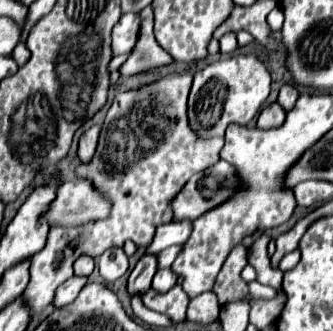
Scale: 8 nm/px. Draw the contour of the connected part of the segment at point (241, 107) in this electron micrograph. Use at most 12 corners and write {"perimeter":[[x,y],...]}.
{"perimeter":[[257,57],[195,73],[189,127],[201,139],[247,125],[269,93]]}

